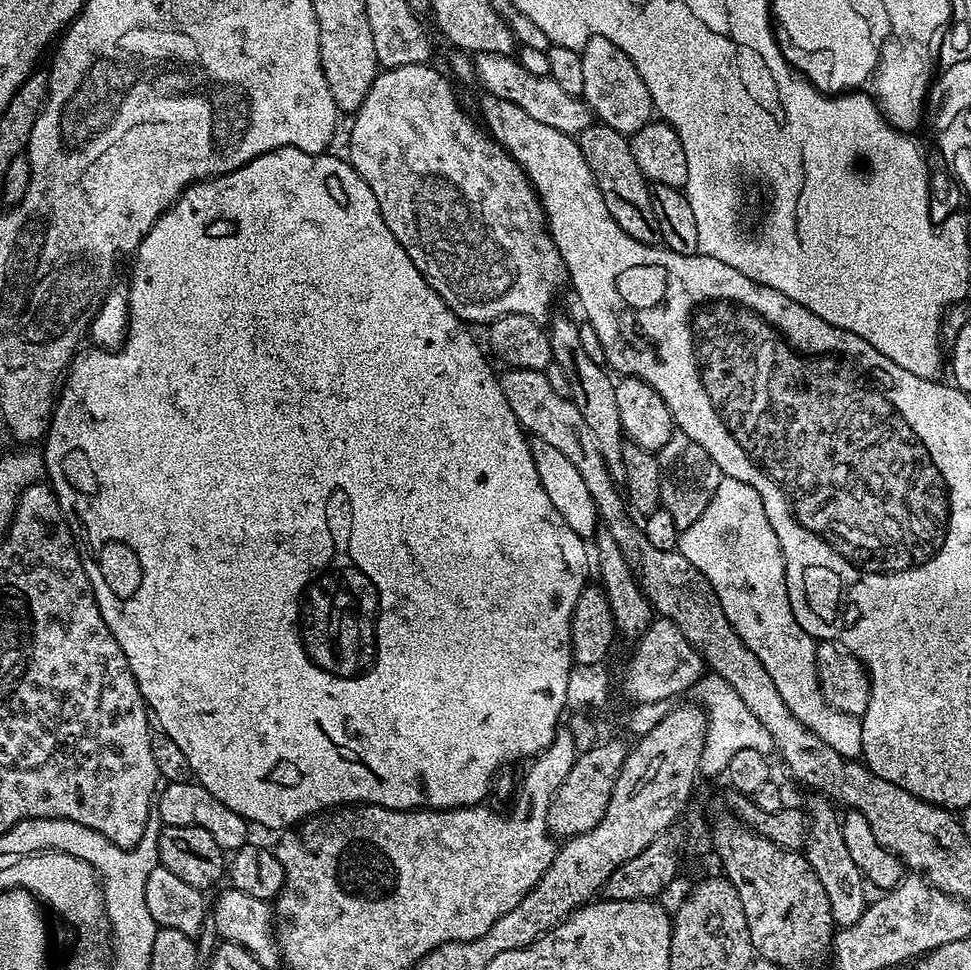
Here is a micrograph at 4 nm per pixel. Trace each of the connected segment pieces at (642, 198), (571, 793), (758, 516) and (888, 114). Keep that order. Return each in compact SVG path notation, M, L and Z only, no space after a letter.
M594 122L579 132L575 141L582 150L582 158L586 158L586 166L590 166L590 174L594 174L602 202L606 202L606 210L610 210L610 218L614 218L630 238L643 244L659 245L660 231L658 218L654 215L650 182L642 170L638 170L638 162L634 162L634 154L628 145L629 137L610 126Z
M604 738L592 749L577 755L570 766L570 774L566 774L562 786L558 786L546 814L548 830L553 837L567 838L586 834L586 830L594 830L594 826L602 822L602 814L606 814L606 806L610 806L610 794L614 794L614 782L618 782L618 774L626 762L628 750L627 743Z
M721 475L718 490L714 498L710 498L710 506L702 510L702 518L698 518L694 526L681 531L678 551L694 562L694 566L698 566L700 573L708 579L730 626L734 626L738 638L742 638L746 647L754 650L754 658L766 666L766 674L770 674L778 694L782 694L782 702L790 706L790 712L798 718L798 722L818 734L818 738L822 738L830 750L842 754L842 758L857 759L862 753L861 717L851 716L828 704L820 689L820 675L816 669L817 641L806 634L802 626L798 626L790 610L782 546L778 542L778 534L774 534L774 526L770 526L770 518L766 518L766 506L762 506L758 490L754 490L754 486L746 486L746 482L738 482L738 478Z
M889 46L877 57L878 73L874 86L876 104L884 120L895 130L910 134L919 126L926 112L927 96L936 74L934 68L939 54L938 48L892 48Z

